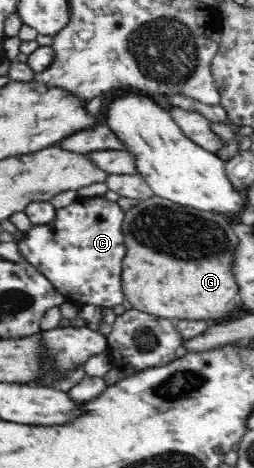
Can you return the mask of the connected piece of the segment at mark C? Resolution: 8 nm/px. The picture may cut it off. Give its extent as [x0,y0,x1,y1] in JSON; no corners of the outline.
[16,196,126,308]

